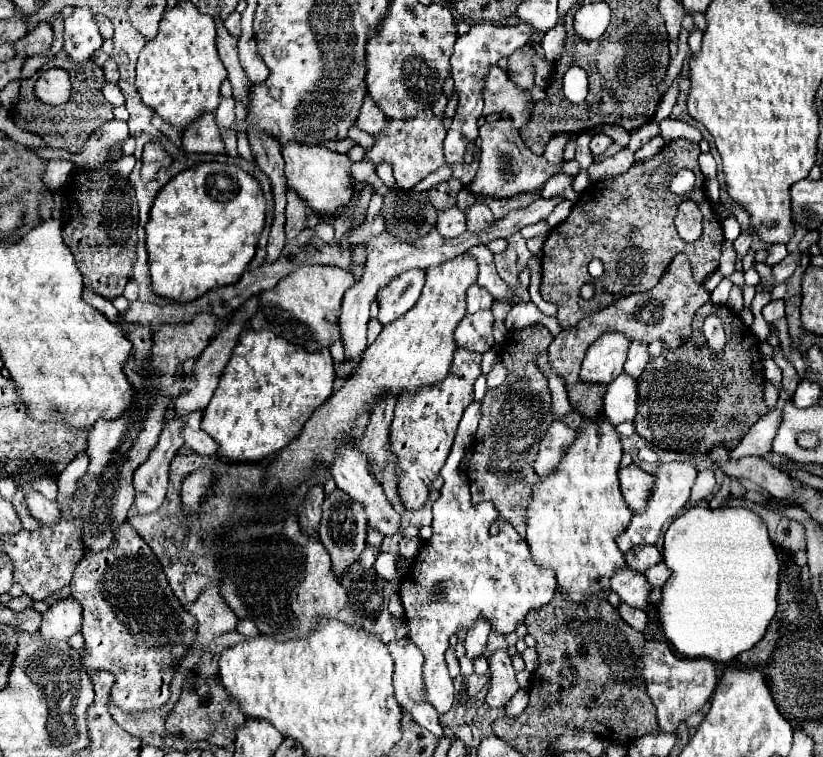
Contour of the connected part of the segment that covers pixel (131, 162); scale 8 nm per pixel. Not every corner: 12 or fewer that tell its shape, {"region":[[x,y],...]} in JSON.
{"region":[[133,155],[123,156],[109,167],[109,171],[127,178],[136,159]]}

